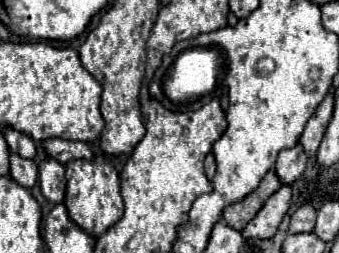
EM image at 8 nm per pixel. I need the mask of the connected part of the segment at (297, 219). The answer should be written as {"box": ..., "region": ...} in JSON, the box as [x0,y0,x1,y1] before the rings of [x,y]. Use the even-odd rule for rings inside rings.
{"box":[289,206,315,234],"region":[[[301,206],[297,212],[291,216],[289,222],[289,234],[301,234],[301,232],[311,232],[315,226],[315,208],[313,206]]]}

